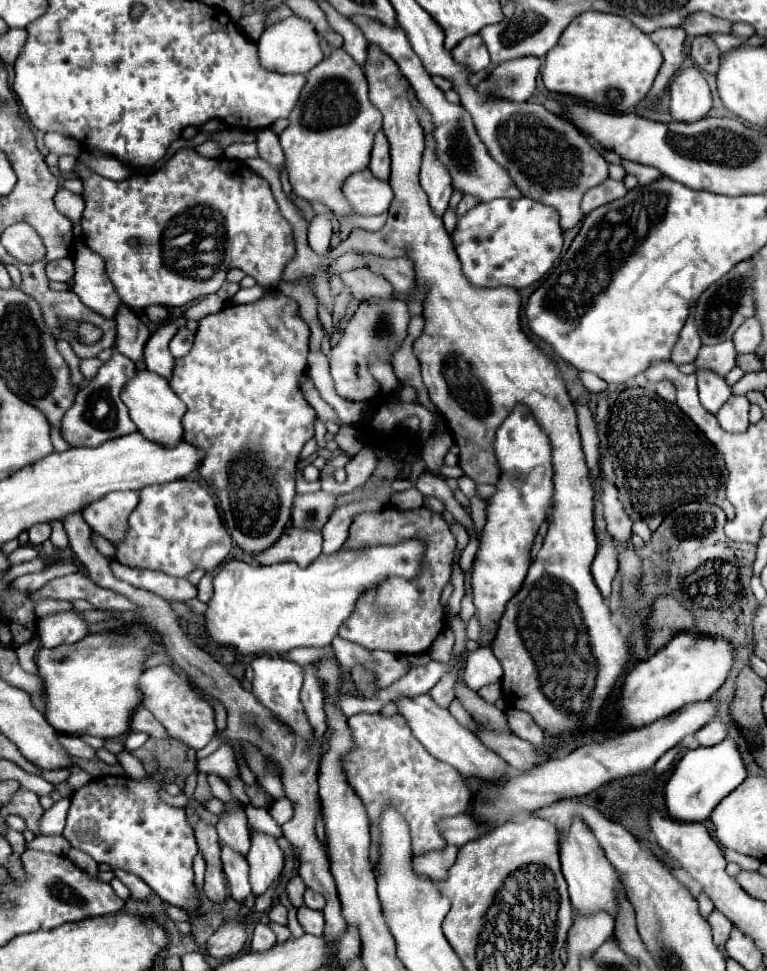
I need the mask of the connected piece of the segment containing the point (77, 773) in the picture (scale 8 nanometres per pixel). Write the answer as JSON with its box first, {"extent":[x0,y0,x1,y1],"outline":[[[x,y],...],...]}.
{"extent":[66,766,92,790],"outline":[[[72,766],[70,768],[70,776],[68,776],[68,780],[66,780],[66,784],[68,784],[68,788],[70,790],[76,790],[76,788],[82,788],[86,782],[90,782],[92,778],[82,770],[82,768],[78,768],[78,766]]]}

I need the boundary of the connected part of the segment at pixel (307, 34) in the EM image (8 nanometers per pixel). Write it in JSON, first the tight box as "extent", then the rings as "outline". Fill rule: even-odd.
{"extent":[258,14,324,74],"outline":[[[296,14],[282,18],[264,30],[258,40],[258,54],[264,68],[280,74],[308,74],[312,66],[316,66],[324,58],[314,26],[306,18]]]}

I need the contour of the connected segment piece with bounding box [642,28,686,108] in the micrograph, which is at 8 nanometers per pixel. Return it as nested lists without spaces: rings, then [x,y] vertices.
[[[660,28],[654,30],[650,34],[650,40],[660,48],[662,56],[664,56],[664,64],[654,80],[652,90],[648,92],[646,100],[642,102],[644,108],[652,108],[654,102],[658,102],[658,98],[664,94],[668,80],[676,74],[676,70],[682,66],[684,58],[682,58],[682,42],[686,38],[686,32],[682,28]]]

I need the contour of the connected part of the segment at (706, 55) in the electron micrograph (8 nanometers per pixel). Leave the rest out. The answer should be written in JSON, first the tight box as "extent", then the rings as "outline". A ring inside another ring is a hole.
{"extent":[690,36,720,74],"outline":[[[708,36],[694,38],[690,56],[698,66],[702,66],[702,70],[706,70],[708,74],[716,74],[716,70],[720,66],[720,50]]]}

